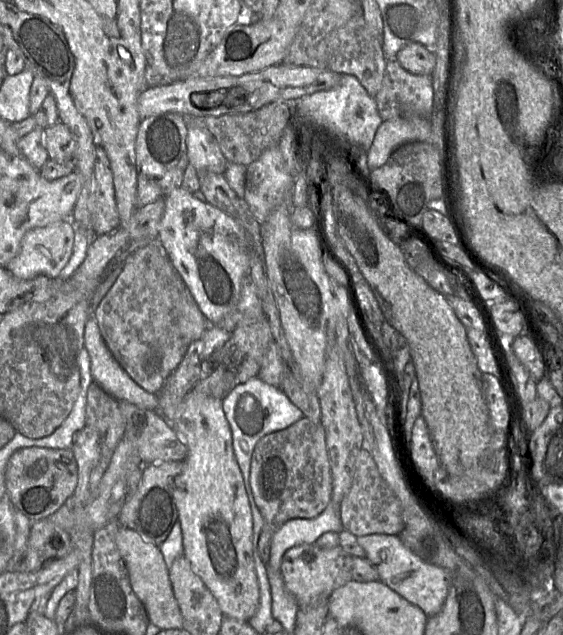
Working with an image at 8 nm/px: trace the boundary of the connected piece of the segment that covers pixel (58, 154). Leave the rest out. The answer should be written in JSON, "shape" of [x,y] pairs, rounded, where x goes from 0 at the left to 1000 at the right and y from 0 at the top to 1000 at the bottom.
{"shape":[[[108,191],[78,202],[80,231],[87,250],[96,254],[133,252],[135,220],[124,203]]]}

